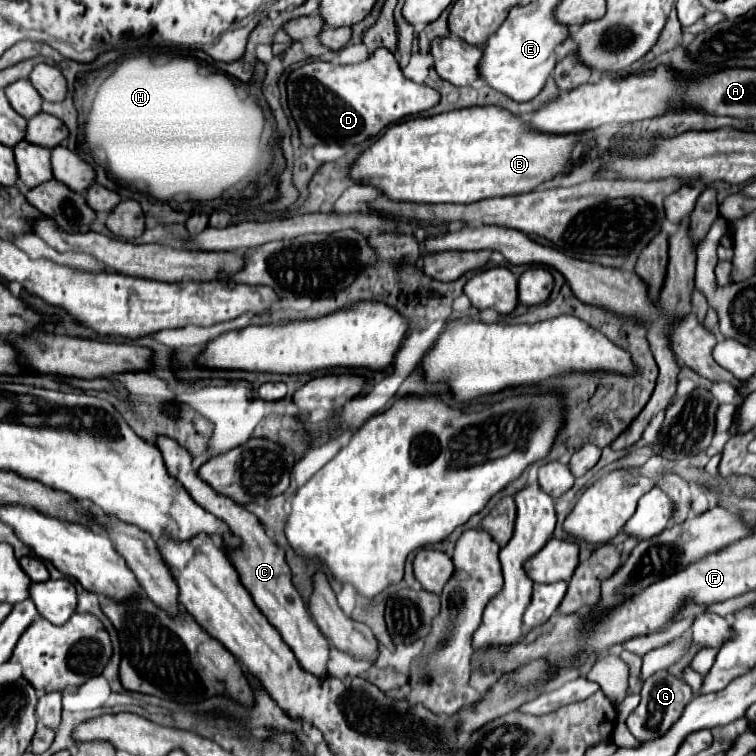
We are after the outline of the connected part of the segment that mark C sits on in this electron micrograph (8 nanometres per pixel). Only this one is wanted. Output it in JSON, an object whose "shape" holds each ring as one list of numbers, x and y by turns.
{"shape":[[166,436,162,440,158,440,156,446,160,448,160,452,164,456,164,462,166,462,166,468,170,472,170,476,180,480,182,486,190,492,190,496,202,508,206,508,210,514,224,520,228,524,228,528,234,530,234,534,242,538,242,546,238,550,230,552,230,560,232,560,234,568,238,570,244,588,254,598,254,604,264,612,268,622,280,632,282,640,292,648,292,652,296,654,300,664,316,676,326,676,326,662,328,662,328,654,330,654,330,644,322,636,322,632,318,630,314,620,310,618,310,614,308,614,308,610,302,602,300,592,292,584,292,574,290,574,290,568,284,560,284,550,280,550,266,536,262,524,258,522,258,518,254,514,246,512,242,506,238,506,230,498,224,498,220,494,216,494,208,484,204,484,198,478,198,474,192,466,192,456,186,452,186,448,182,448,180,444,174,444,174,440,166,440]]}

